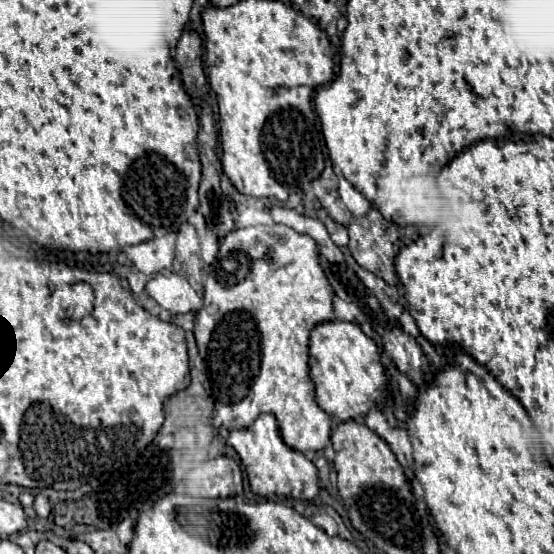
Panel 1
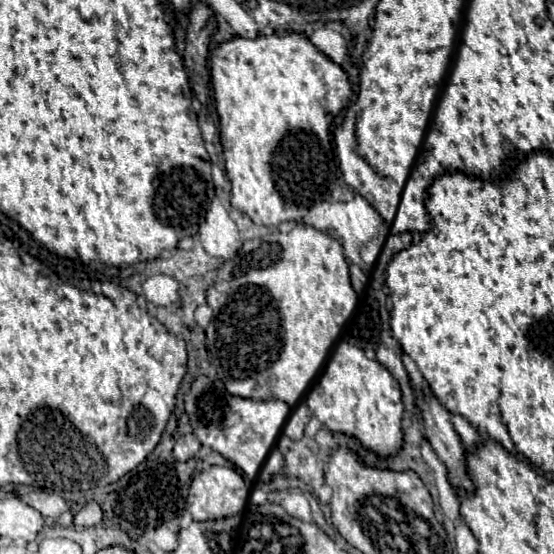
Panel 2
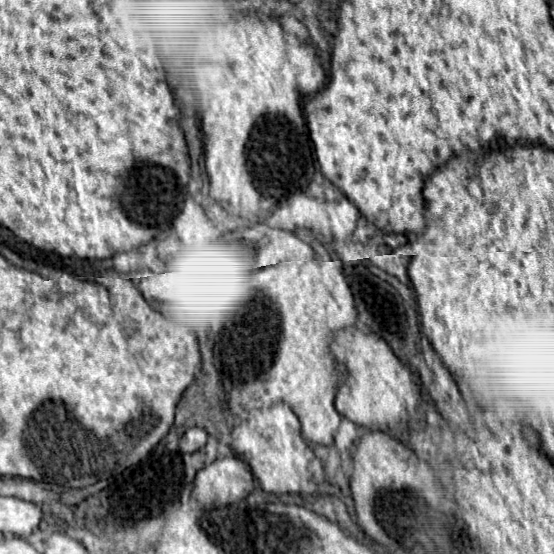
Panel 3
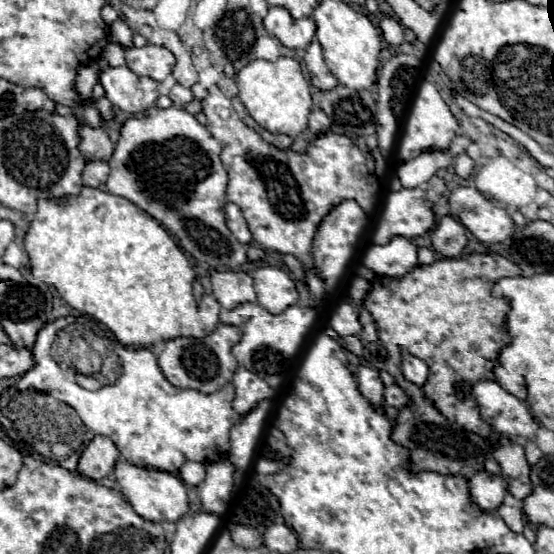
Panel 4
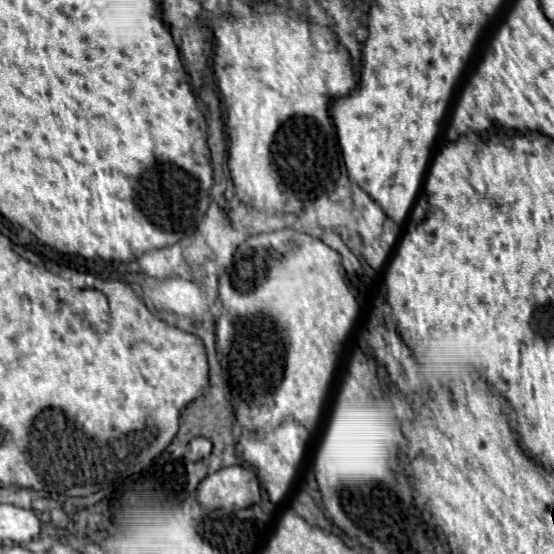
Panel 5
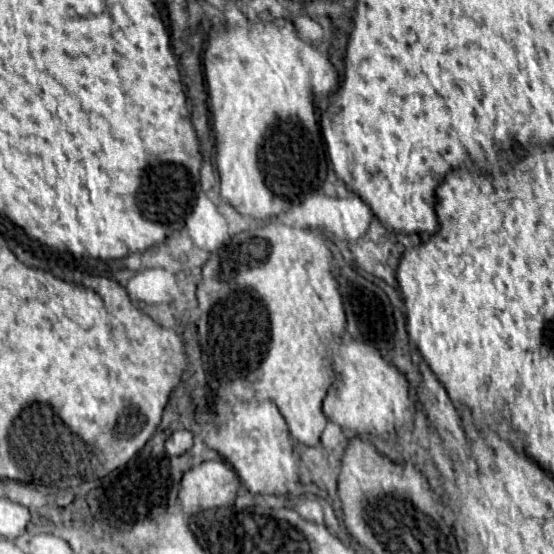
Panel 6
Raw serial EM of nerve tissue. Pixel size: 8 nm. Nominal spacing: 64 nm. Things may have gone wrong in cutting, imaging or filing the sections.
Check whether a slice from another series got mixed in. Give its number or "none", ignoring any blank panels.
4

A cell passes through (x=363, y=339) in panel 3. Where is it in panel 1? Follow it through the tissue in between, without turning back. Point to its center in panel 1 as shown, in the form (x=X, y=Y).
(x=346, y=372)

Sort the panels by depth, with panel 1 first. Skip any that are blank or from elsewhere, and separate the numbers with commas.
1, 5, 3, 6, 2

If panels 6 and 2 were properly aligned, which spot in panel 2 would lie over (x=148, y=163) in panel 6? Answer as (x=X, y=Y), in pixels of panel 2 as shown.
(x=158, y=167)

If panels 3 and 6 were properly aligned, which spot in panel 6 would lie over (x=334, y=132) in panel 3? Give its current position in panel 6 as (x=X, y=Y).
(x=347, y=130)

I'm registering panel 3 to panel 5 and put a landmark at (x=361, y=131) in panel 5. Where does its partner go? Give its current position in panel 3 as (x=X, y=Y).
(x=331, y=125)

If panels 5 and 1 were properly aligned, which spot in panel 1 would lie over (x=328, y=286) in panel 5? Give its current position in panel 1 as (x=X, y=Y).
(x=310, y=277)

